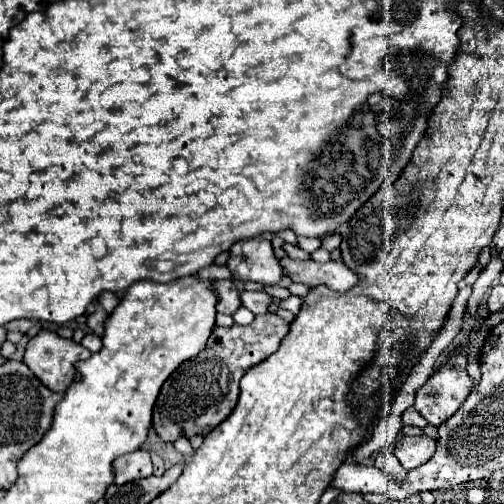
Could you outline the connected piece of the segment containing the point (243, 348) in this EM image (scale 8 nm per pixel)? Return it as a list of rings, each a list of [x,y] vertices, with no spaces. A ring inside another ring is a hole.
[[[276,313],[258,315],[250,325],[232,325],[232,327],[214,327],[206,349],[184,361],[162,385],[158,401],[154,405],[152,425],[154,431],[162,441],[176,441],[180,435],[208,435],[216,425],[220,425],[236,407],[238,401],[238,381],[240,377],[266,357],[270,357],[278,347],[280,341],[288,333],[288,323],[284,323]],[[192,393],[192,395],[190,395]],[[192,397],[192,401],[190,401]],[[186,403],[204,403],[204,405],[190,405]],[[194,407],[194,421],[182,421],[184,409]]]

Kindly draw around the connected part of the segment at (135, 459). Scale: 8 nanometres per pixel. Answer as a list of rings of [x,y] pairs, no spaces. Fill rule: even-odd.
[[[144,449],[118,457],[112,467],[114,467],[114,483],[116,485],[124,485],[124,483],[152,475],[150,453]]]

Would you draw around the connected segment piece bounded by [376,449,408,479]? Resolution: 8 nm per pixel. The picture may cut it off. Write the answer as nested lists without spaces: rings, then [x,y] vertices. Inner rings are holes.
[[[382,449],[378,453],[378,459],[376,459],[376,465],[384,471],[384,473],[390,473],[390,475],[396,475],[398,479],[404,479],[404,475],[408,473],[396,459],[394,451],[392,449]]]

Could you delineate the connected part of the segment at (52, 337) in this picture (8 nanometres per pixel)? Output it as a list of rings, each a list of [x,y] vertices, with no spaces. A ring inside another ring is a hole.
[[[40,331],[26,345],[24,363],[50,391],[64,393],[76,379],[76,361],[88,359],[92,353],[72,339],[62,339],[54,331]]]

